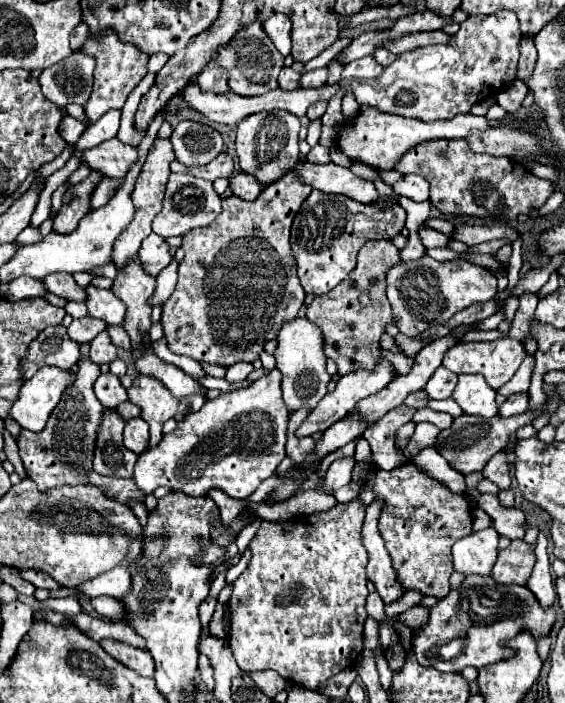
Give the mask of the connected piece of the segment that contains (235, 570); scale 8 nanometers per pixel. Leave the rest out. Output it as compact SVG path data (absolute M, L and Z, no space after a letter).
M246 548L240 561L227 571L226 583L233 584L234 581L240 576L240 574L246 569L248 566L248 561L250 561L249 551L250 550Z

